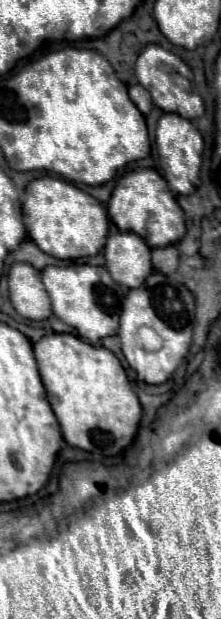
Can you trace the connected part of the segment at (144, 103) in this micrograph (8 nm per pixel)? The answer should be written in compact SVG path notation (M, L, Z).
M139 84L129 86L129 98L135 102L135 106L137 106L145 116L151 112L153 102L151 102L151 98L149 98L149 92L147 92L143 86L139 86Z

